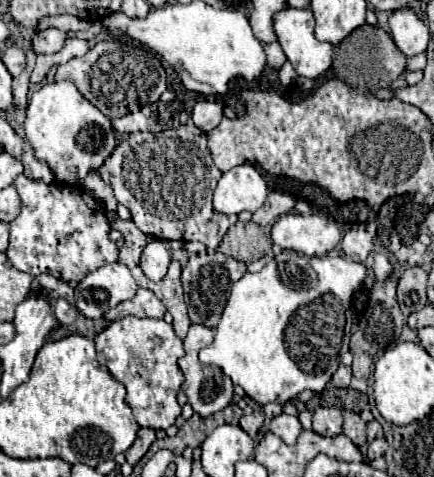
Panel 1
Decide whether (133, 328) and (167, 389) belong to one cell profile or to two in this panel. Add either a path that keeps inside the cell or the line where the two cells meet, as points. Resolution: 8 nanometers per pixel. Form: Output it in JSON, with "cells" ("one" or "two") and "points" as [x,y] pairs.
{"cells":"one","points":[[156,376],[164,381]]}

